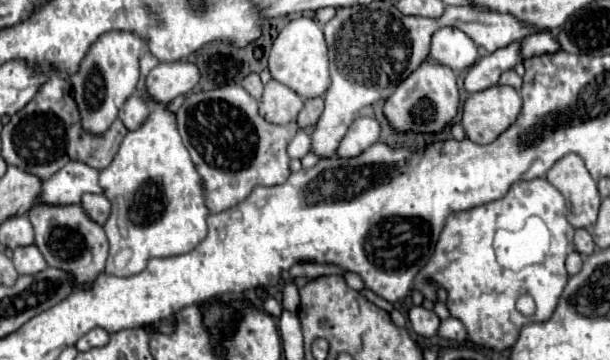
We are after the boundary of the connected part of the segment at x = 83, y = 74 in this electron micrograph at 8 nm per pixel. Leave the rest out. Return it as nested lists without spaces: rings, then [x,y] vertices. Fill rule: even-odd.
[[[107,31],[103,33],[87,51],[77,73],[69,75],[69,81],[75,89],[75,101],[83,117],[83,127],[89,133],[101,135],[117,119],[119,107],[135,93],[137,89],[137,71],[139,71],[139,53],[143,49],[143,39],[131,31]]]

